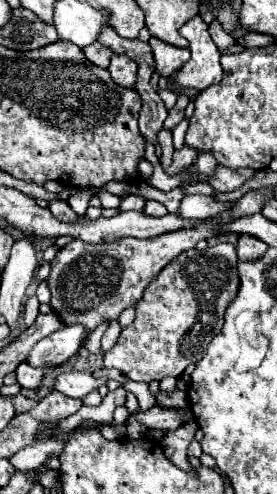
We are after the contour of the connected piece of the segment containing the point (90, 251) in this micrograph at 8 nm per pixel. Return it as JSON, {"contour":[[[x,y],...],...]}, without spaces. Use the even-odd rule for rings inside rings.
{"contour":[[[208,221],[194,229],[164,233],[152,239],[122,237],[112,243],[86,243],[72,239],[66,247],[58,249],[56,257],[50,261],[52,269],[48,275],[48,287],[52,291],[52,311],[60,313],[66,325],[84,325],[90,335],[104,321],[116,321],[124,309],[134,307],[144,295],[144,289],[152,283],[152,277],[156,277],[168,261],[182,251],[196,247],[200,239],[212,235],[218,235],[218,227],[212,227],[212,221]]]}

